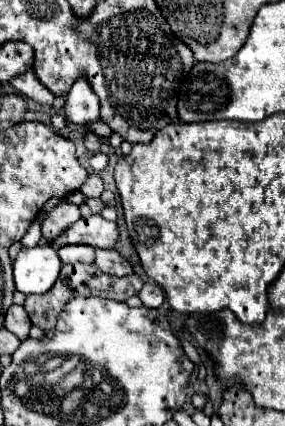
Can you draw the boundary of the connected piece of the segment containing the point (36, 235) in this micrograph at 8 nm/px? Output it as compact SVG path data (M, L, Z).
M34 220L27 233L20 240L20 243L23 247L34 247L39 244L41 237L41 224L38 220Z

